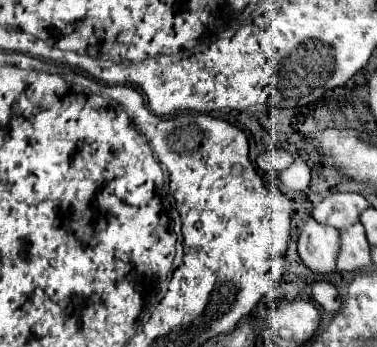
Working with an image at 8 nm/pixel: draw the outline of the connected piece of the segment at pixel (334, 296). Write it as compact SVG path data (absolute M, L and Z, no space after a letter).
M322 279L322 281L316 281L314 289L312 289L312 297L330 313L338 311L340 307L340 297L338 297L338 291L334 287L334 283Z

